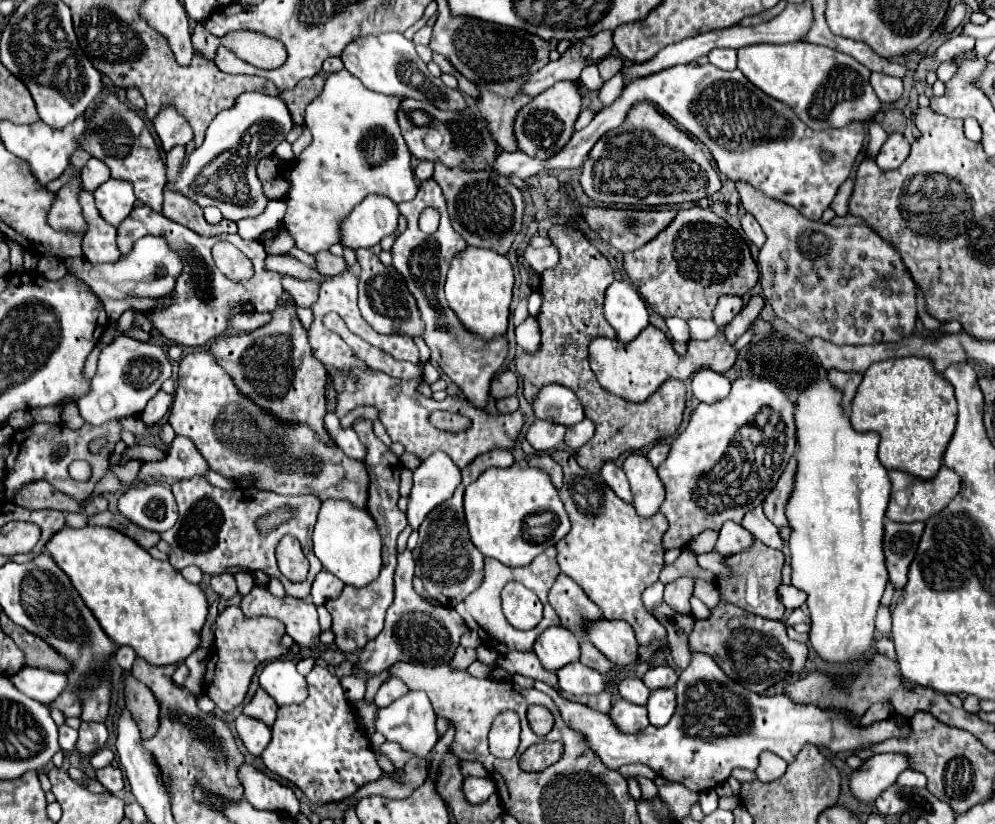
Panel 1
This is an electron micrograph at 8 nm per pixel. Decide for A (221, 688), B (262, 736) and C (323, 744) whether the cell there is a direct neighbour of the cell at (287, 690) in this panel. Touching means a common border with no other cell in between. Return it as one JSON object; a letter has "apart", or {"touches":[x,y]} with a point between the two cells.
{"A":{"touches":[277,658]},"B":"apart","C":{"touches":[303,700]}}

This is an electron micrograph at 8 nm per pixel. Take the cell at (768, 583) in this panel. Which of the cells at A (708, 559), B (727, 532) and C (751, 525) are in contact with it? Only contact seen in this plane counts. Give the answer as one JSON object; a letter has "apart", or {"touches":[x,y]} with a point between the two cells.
{"A":{"touches":[727,567]},"B":{"touches":[741,550]},"C":{"touches":[768,545]}}

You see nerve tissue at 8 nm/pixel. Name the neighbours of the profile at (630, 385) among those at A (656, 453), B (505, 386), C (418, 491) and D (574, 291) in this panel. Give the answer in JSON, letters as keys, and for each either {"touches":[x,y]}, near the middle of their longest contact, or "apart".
{"A":"apart","B":"apart","C":"apart","D":{"touches":[611,391]}}

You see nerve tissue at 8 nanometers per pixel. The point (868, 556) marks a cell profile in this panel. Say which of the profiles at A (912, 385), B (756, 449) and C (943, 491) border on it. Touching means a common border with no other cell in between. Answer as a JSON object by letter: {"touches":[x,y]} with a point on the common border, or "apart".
{"A":{"touches":[869,430]},"B":{"touches":[794,429]},"C":{"touches":[889,496]}}

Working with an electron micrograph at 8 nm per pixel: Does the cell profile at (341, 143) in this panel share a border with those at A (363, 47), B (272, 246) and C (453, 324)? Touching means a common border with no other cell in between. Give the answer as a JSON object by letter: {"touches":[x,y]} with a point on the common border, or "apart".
{"A":{"touches":[370,89]},"B":{"touches":[289,234]},"C":{"touches":[414,197]}}

